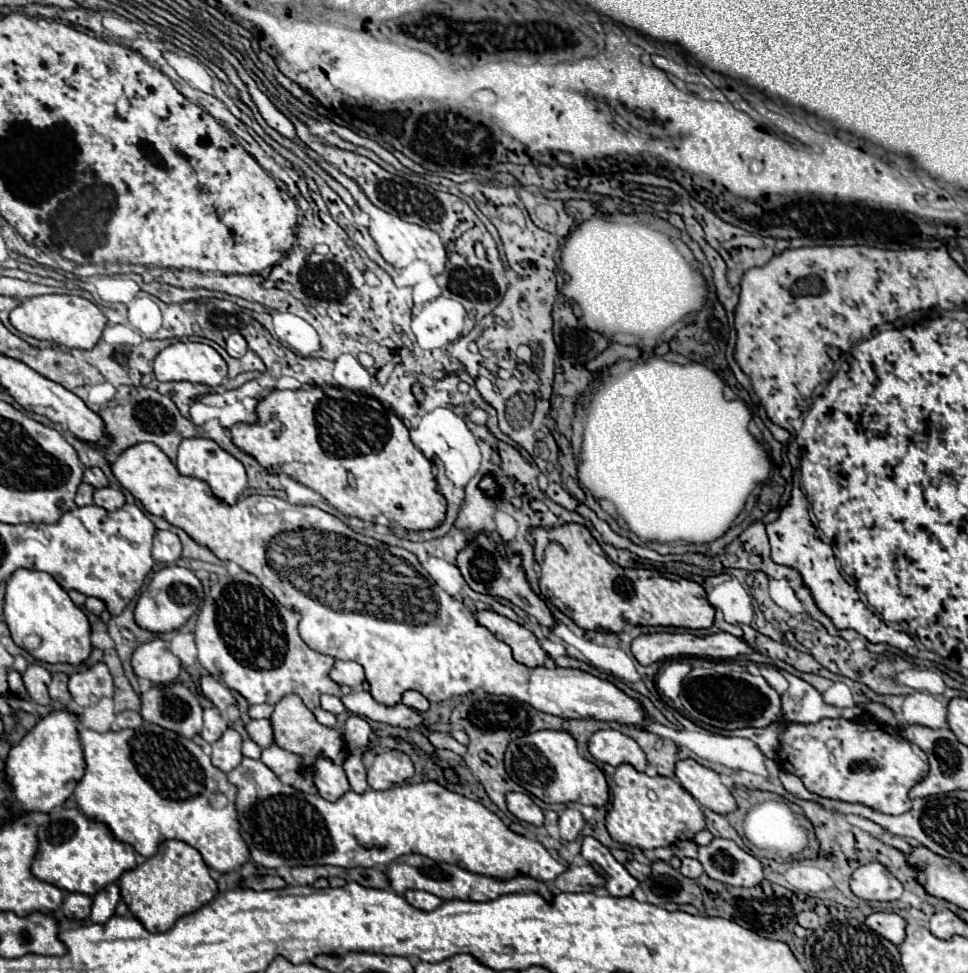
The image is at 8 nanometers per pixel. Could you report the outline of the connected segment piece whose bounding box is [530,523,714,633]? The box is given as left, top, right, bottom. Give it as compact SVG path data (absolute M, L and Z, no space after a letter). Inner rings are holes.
M578 523L532 529L530 533L536 543L534 557L540 565L540 593L580 629L620 633L624 623L684 629L712 627L714 607L710 607L706 591L698 583L648 577L646 569L616 567L608 561L590 531Z

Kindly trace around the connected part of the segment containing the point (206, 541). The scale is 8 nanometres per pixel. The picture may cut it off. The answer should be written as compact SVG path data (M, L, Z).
M138 443L124 449L118 459L110 463L110 469L120 485L128 489L148 513L164 517L168 523L184 529L216 557L238 563L248 573L256 575L282 605L294 609L300 615L300 637L310 649L336 659L352 659L360 663L366 671L366 681L370 683L370 695L382 705L394 707L408 689L422 693L432 703L458 697L474 689L484 689L486 693L518 699L532 705L536 711L562 719L616 721L636 729L642 729L648 721L644 707L606 679L594 677L580 669L532 669L516 663L510 647L498 641L490 631L486 631L486 627L478 625L472 611L464 607L464 603L452 599L442 589L434 591L434 583L426 575L416 555L402 547L390 547L372 537L354 533L340 519L316 507L290 505L278 497L250 495L238 499L234 507L226 507L218 503L214 495L210 495L210 487L206 487L206 483L178 475L172 461L166 459L166 455L162 455L154 443Z

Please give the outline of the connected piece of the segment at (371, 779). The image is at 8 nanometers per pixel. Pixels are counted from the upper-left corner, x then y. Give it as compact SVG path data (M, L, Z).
M388 751L374 757L374 765L368 769L368 785L376 791L390 789L404 783L414 775L414 765L406 753Z

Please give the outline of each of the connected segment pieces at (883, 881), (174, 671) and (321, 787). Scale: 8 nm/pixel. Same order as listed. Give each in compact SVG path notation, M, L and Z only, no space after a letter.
M880 863L858 867L850 877L850 889L864 901L894 901L904 893L900 881L894 879Z
M152 639L134 651L132 669L152 683L172 683L180 673L180 659L172 655L166 641Z
M314 759L316 765L316 775L314 775L314 785L326 801L336 801L340 799L346 791L350 791L350 783L346 779L346 773L340 765L330 763L328 759Z

